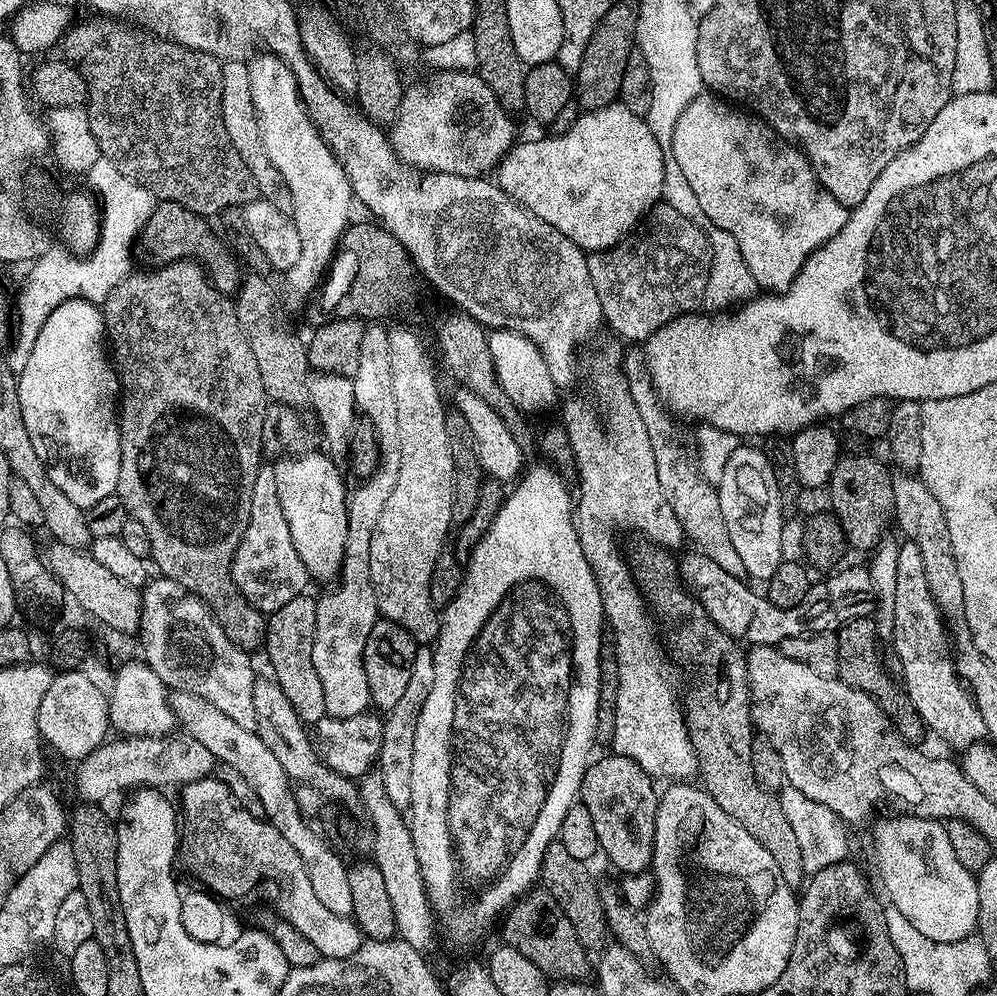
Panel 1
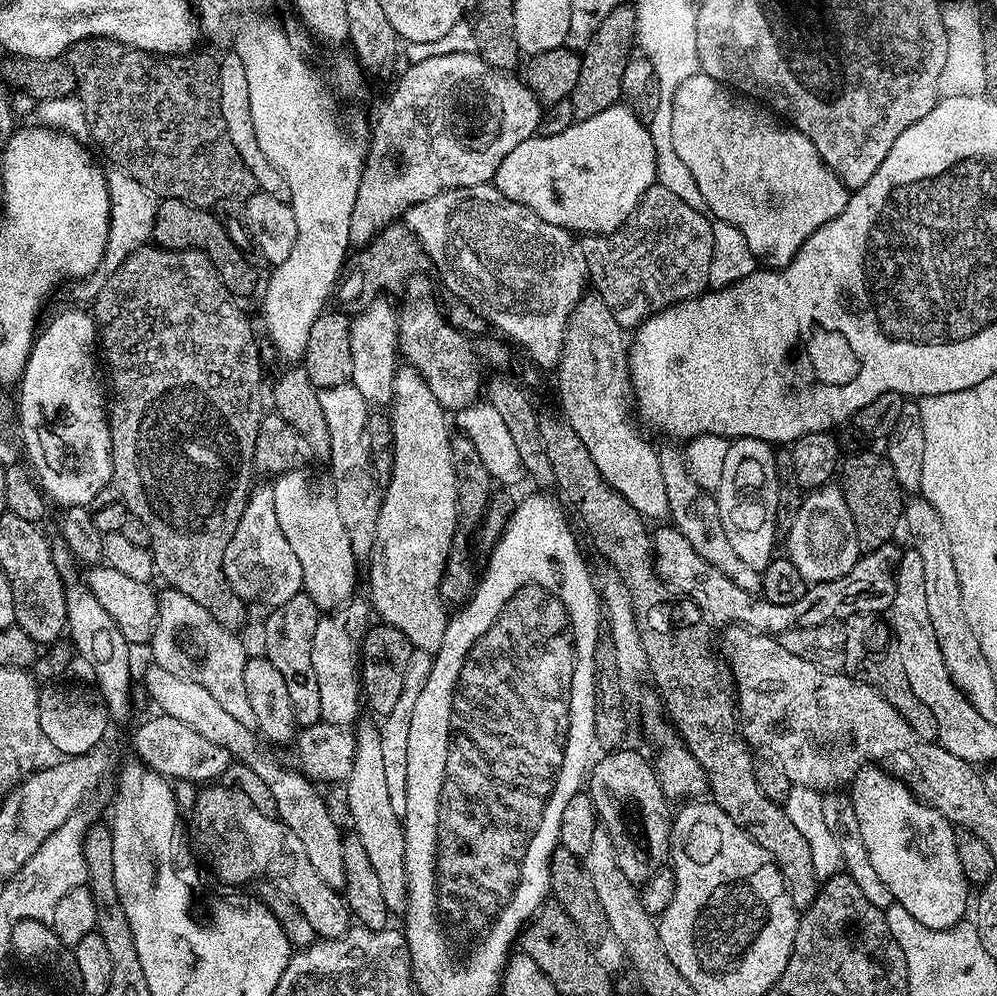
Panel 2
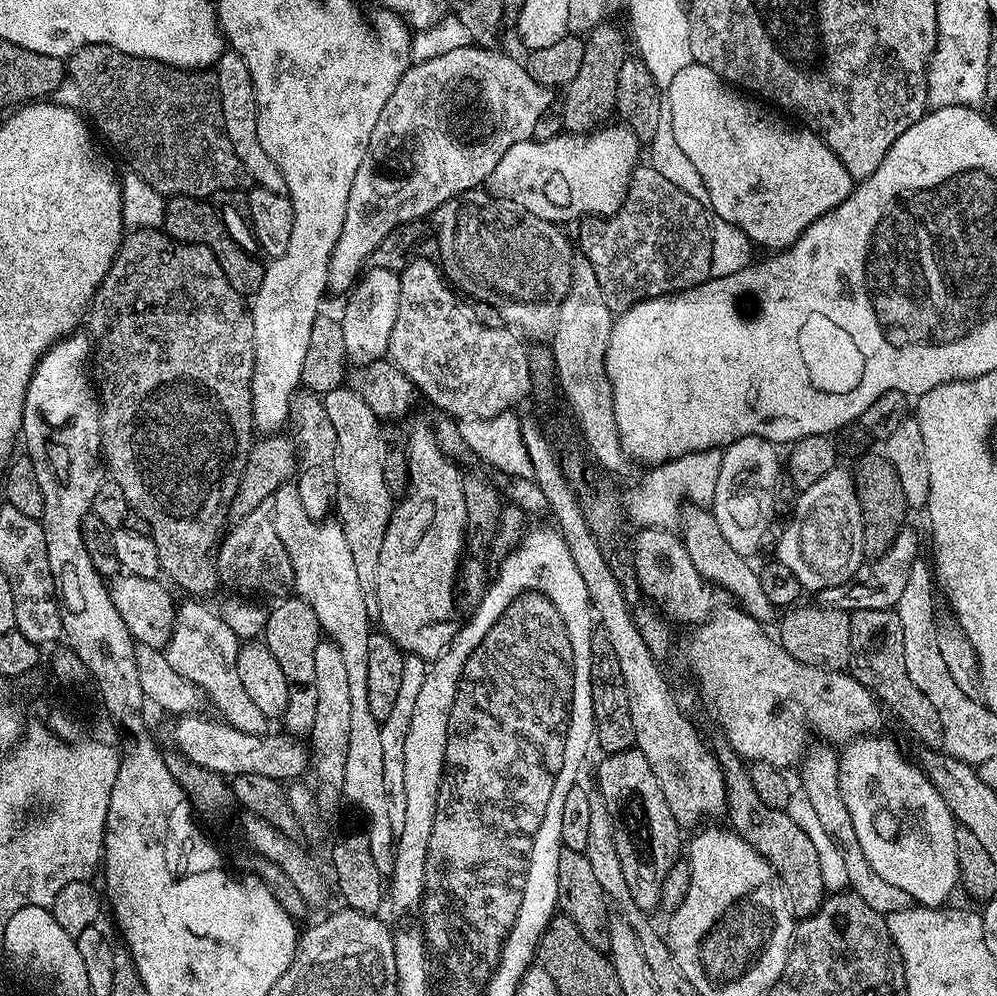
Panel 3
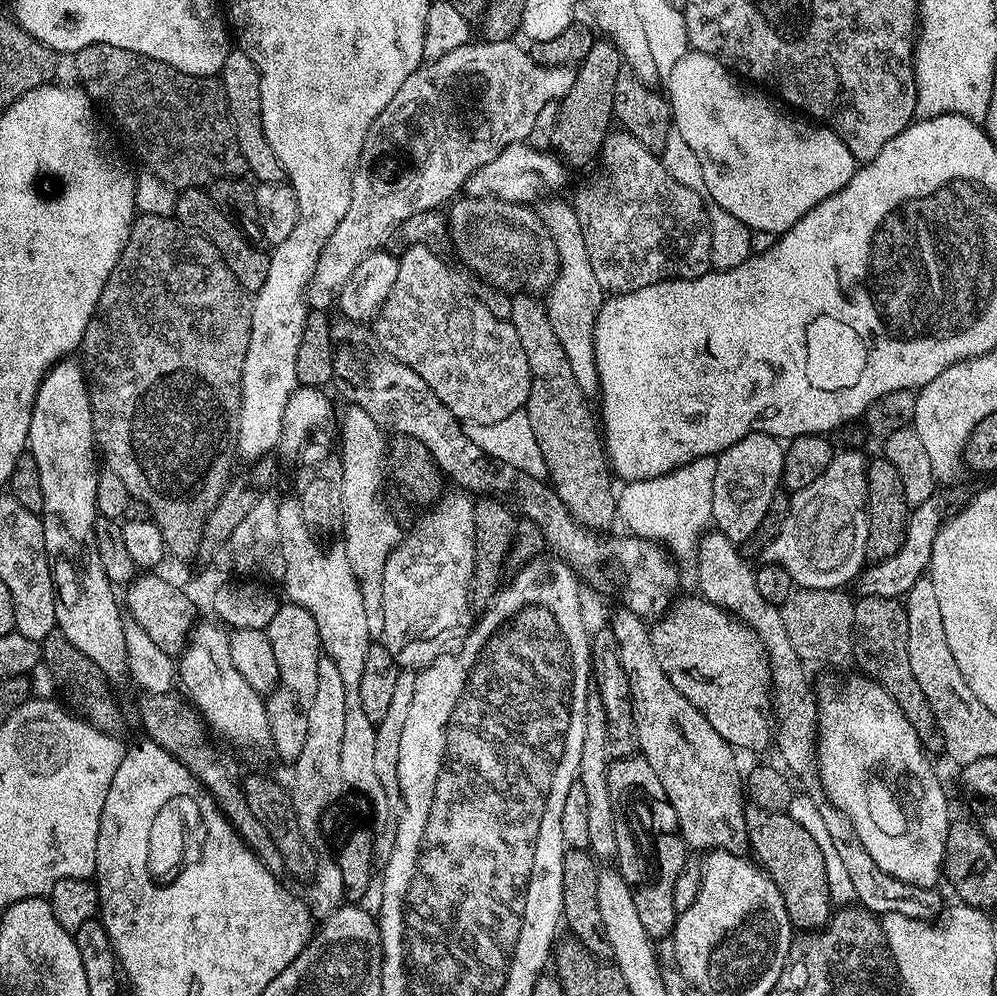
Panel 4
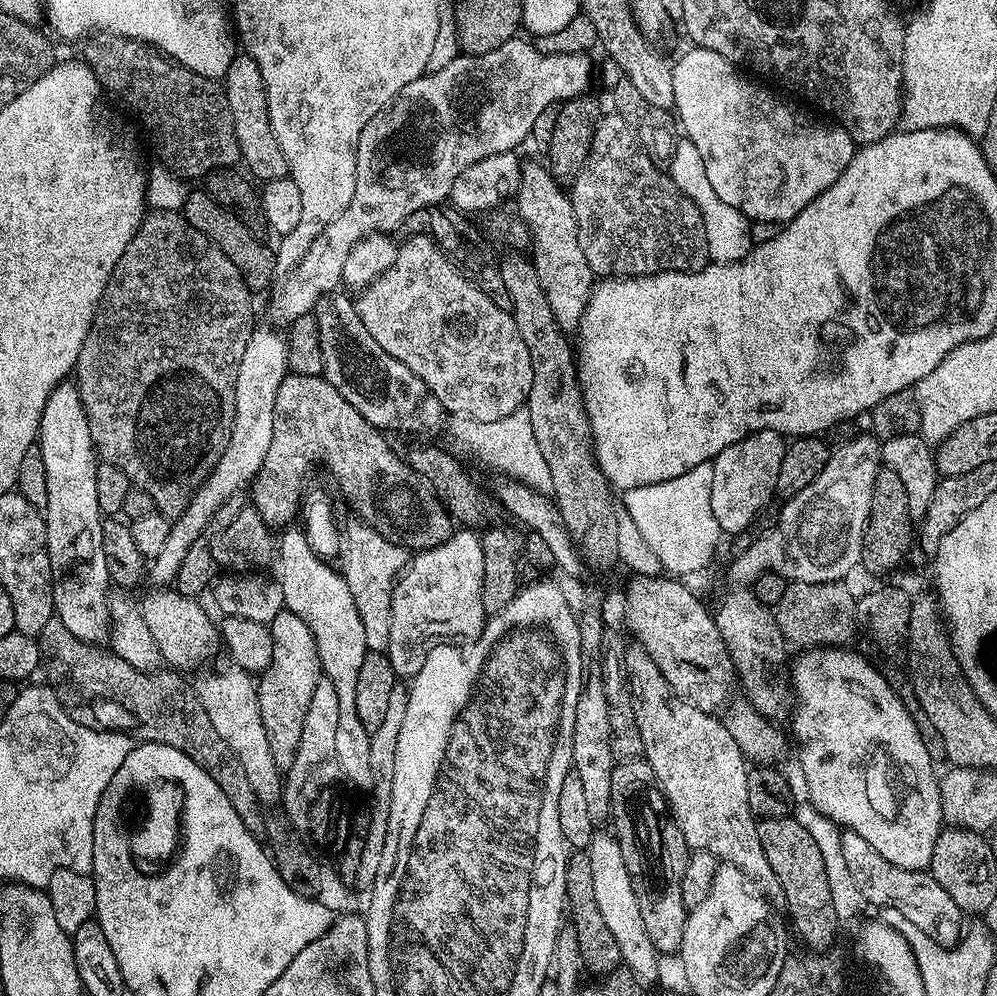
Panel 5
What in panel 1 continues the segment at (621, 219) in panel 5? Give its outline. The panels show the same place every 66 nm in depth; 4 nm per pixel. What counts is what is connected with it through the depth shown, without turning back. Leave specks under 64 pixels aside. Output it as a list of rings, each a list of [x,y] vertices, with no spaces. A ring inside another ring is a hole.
[[[658,202],[653,208],[649,208],[647,216],[613,248],[593,252],[588,256],[590,282],[594,282],[594,290],[598,290],[604,324],[612,327],[622,339],[632,340],[628,342],[648,341],[655,332],[667,326],[677,316],[695,313],[704,299],[712,265],[707,231],[687,220],[674,205],[664,203]]]

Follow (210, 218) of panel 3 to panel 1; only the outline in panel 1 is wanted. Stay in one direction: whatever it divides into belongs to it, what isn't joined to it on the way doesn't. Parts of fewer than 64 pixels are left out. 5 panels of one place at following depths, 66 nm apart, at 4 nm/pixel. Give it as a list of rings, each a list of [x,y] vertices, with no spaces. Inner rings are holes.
[[[161,200],[135,241],[135,259],[140,259],[144,263],[141,265],[149,269],[161,268],[164,264],[173,264],[179,260],[197,261],[220,292],[235,293],[242,283],[241,265],[230,251],[229,245],[221,237],[220,241],[208,224],[211,223],[205,217],[186,210],[186,206],[173,200]]]

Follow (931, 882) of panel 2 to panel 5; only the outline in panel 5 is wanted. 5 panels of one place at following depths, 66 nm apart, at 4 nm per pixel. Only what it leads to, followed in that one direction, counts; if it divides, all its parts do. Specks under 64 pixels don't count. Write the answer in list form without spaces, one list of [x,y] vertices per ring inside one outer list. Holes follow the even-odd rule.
[[[813,646],[807,650],[801,651],[799,653],[800,657],[796,661],[793,659],[792,664],[792,692],[791,695],[794,697],[796,695],[796,713],[792,716],[792,732],[796,735],[796,744],[800,747],[800,772],[804,775],[804,784],[808,787],[808,796],[806,796],[807,803],[815,806],[816,809],[822,813],[826,818],[830,818],[832,823],[839,825],[841,829],[849,828],[854,830],[854,834],[862,834],[862,838],[866,838],[866,842],[870,842],[870,846],[874,846],[874,850],[878,850],[878,854],[882,854],[882,858],[886,858],[886,862],[894,862],[894,866],[902,866],[902,870],[914,870],[915,872],[923,872],[925,869],[931,865],[932,855],[934,854],[934,842],[938,842],[938,834],[942,830],[942,825],[944,824],[944,815],[942,814],[942,798],[940,797],[940,781],[938,779],[938,772],[935,772],[934,762],[930,758],[930,754],[926,754],[926,742],[922,742],[922,734],[918,730],[916,725],[916,720],[909,714],[908,705],[902,699],[900,701],[900,696],[897,689],[890,681],[884,677],[884,673],[868,659],[867,656],[861,654],[859,651],[851,652],[851,647],[848,646]]]

